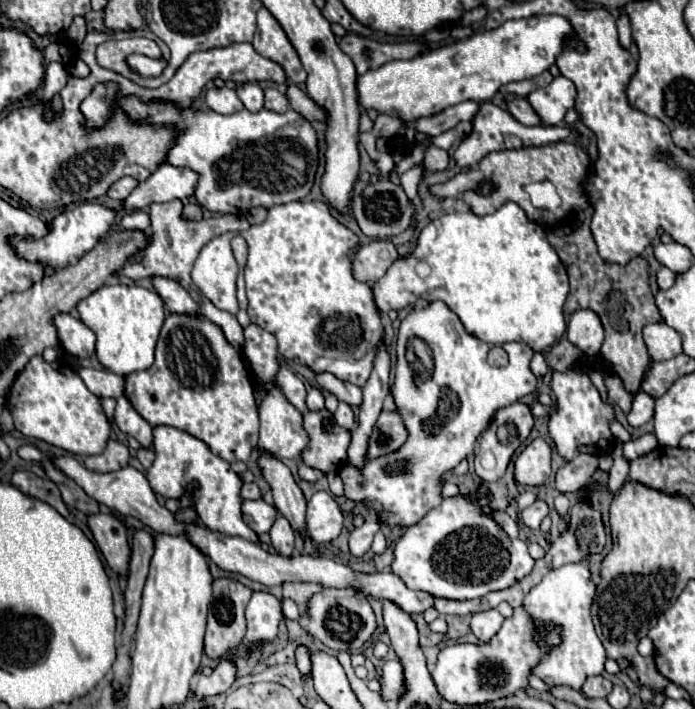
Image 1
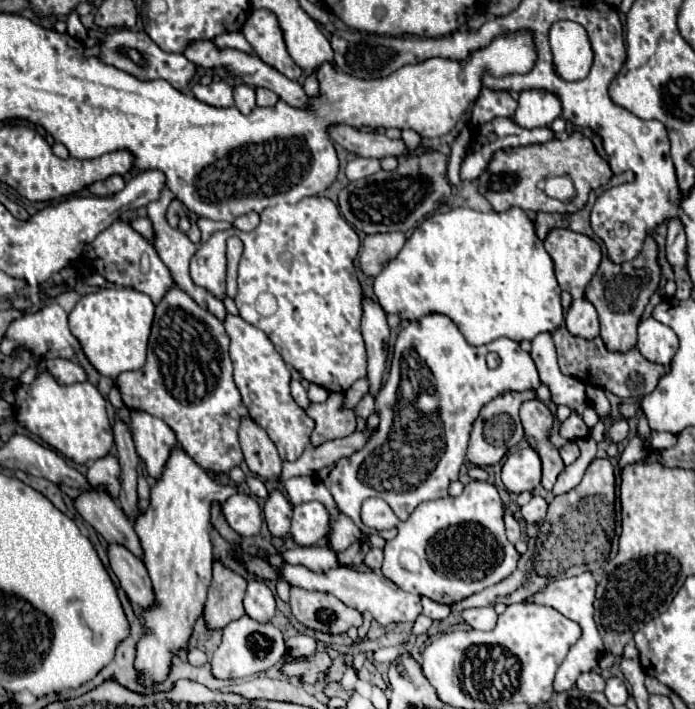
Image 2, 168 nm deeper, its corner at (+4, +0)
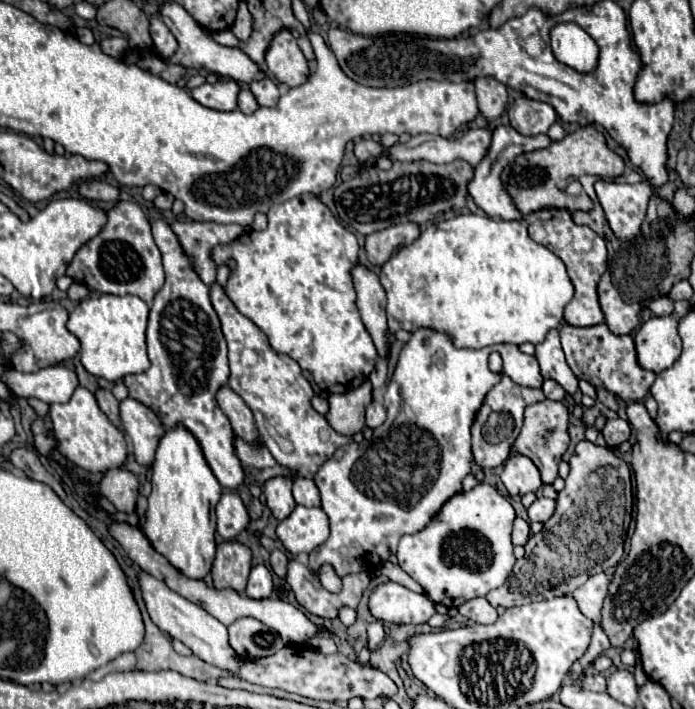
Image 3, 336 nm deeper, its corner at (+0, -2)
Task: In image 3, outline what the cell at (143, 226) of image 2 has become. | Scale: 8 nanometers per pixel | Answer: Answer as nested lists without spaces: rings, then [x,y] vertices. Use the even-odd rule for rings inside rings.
[[[165,219],[153,223],[153,239],[163,255],[165,285],[155,295],[147,323],[147,353],[151,367],[145,373],[127,375],[123,381],[129,397],[141,401],[167,425],[185,425],[199,441],[205,459],[221,487],[239,489],[245,483],[241,463],[233,449],[233,429],[221,413],[215,393],[227,383],[227,343],[217,313],[209,301],[209,287],[199,279],[193,261],[185,255],[177,235]]]

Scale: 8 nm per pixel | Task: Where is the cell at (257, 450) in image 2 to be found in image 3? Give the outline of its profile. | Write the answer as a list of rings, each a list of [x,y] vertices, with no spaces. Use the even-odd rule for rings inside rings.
[[[227,385],[219,387],[219,391],[217,391],[217,405],[227,415],[227,419],[231,421],[233,431],[239,437],[243,437],[249,443],[257,443],[259,441],[259,433],[257,433],[257,427],[253,423],[251,409]]]

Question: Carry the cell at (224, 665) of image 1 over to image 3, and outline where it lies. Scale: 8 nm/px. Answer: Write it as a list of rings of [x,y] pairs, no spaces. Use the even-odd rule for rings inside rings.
[[[241,617],[229,625],[229,643],[239,655],[267,657],[283,647],[279,633],[253,617]]]

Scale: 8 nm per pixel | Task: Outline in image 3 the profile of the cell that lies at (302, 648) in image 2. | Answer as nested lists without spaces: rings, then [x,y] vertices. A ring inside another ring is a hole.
[[[313,637],[309,639],[309,645],[319,649],[321,653],[337,653],[337,645],[333,643],[331,637]]]

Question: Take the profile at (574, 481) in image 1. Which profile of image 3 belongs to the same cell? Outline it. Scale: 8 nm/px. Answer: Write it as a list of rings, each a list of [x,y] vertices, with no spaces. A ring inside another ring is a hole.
[[[545,399],[545,401],[533,403],[533,405],[529,405],[525,409],[523,431],[515,439],[513,447],[515,447],[517,453],[529,457],[537,465],[545,485],[551,485],[557,479],[557,465],[559,465],[563,453],[569,447],[569,431],[567,431],[567,427],[569,427],[569,409],[567,409],[567,405],[563,405],[559,401]]]

